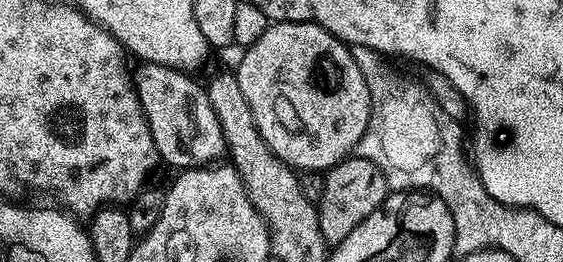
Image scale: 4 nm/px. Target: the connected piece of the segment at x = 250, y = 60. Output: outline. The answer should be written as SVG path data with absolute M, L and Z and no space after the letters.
M273 22L255 40L255 44L244 47L241 63L235 67L235 73L239 80L239 88L243 91L243 96L247 99L247 104L251 104L251 112L255 116L255 124L259 128L259 136L267 140L271 152L279 156L288 166L293 167L298 172L306 170L329 170L332 166L340 164L344 158L350 157L356 151L359 140L363 132L367 132L367 120L373 111L371 96L367 92L367 80L363 80L363 72L359 72L359 64L355 64L352 49L340 38L336 38L331 32L327 32L323 27L315 22Z

